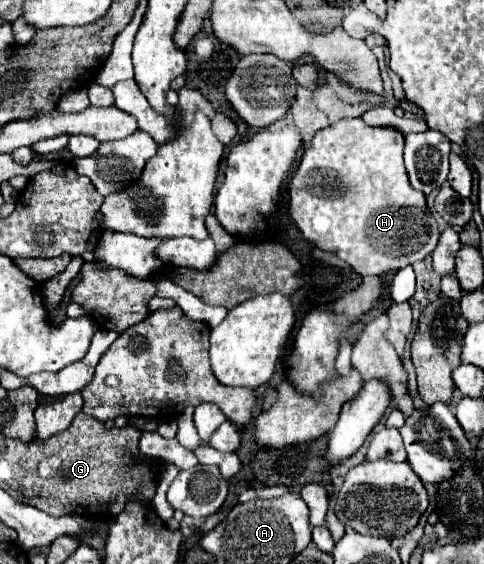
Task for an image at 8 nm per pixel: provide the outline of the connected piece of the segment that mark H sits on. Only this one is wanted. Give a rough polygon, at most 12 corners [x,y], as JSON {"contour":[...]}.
{"contour":[[342,118],[288,182],[304,238],[358,274],[440,230],[396,128]]}

